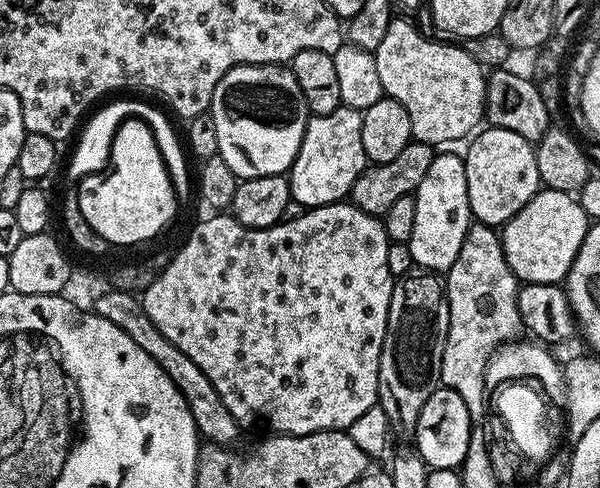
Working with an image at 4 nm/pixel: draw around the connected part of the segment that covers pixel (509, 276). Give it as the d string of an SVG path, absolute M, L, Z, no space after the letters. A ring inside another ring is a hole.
M473 222L466 233L466 241L462 241L462 249L458 249L458 257L454 257L454 265L446 273L446 290L448 292L448 308L452 314L452 329L446 333L446 349L442 349L442 373L440 381L443 386L454 389L462 401L466 401L466 409L474 417L480 417L484 407L486 411L486 384L484 374L492 354L505 343L515 340L521 334L522 324L518 313L518 293L521 284L516 274L506 265L504 250L495 227L487 227L484 223Z

